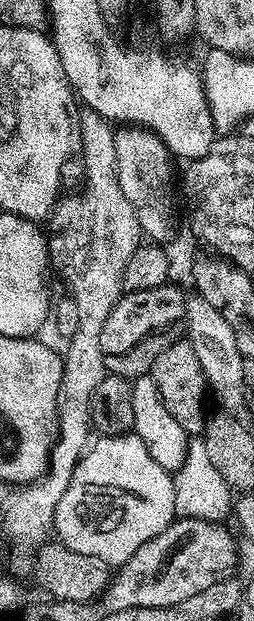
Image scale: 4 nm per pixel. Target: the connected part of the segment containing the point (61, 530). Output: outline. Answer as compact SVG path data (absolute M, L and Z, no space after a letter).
M105 435L102 438L102 441L92 442L91 448L73 471L73 481L57 504L55 533L60 544L72 553L91 555L95 559L103 559L110 567L120 567L128 563L131 555L135 555L143 543L155 539L168 529L178 516L176 480L170 470L159 467L159 463L151 459L151 451L147 451L136 435Z

